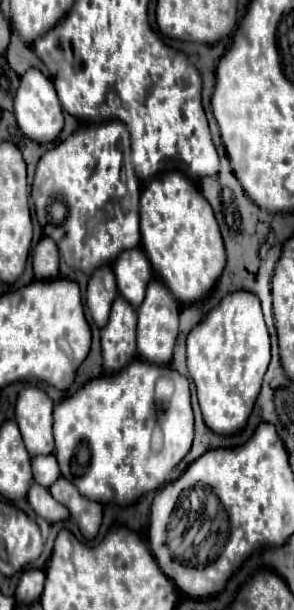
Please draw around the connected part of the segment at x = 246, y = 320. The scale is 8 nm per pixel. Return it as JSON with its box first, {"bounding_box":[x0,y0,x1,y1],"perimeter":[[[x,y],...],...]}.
{"bounding_box":[187,292,269,436],"perimeter":[[[251,292],[227,294],[187,338],[187,368],[197,388],[205,424],[221,436],[239,432],[253,410],[269,366],[269,332],[261,302]]]}

